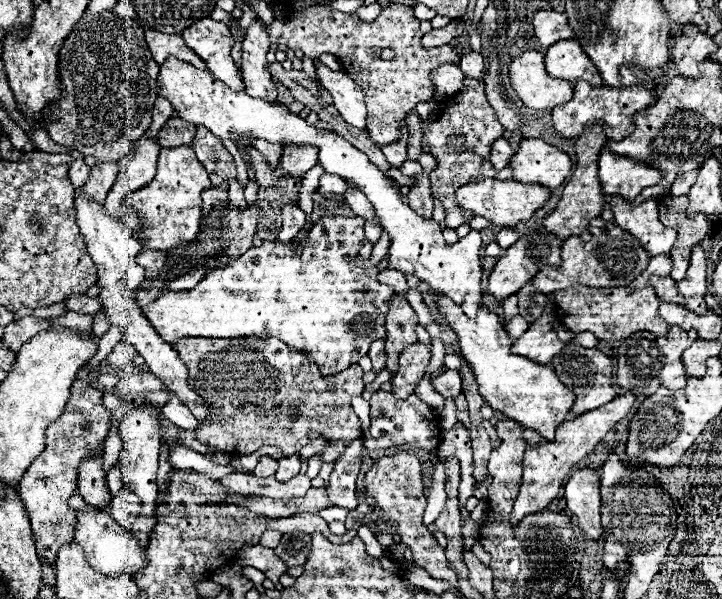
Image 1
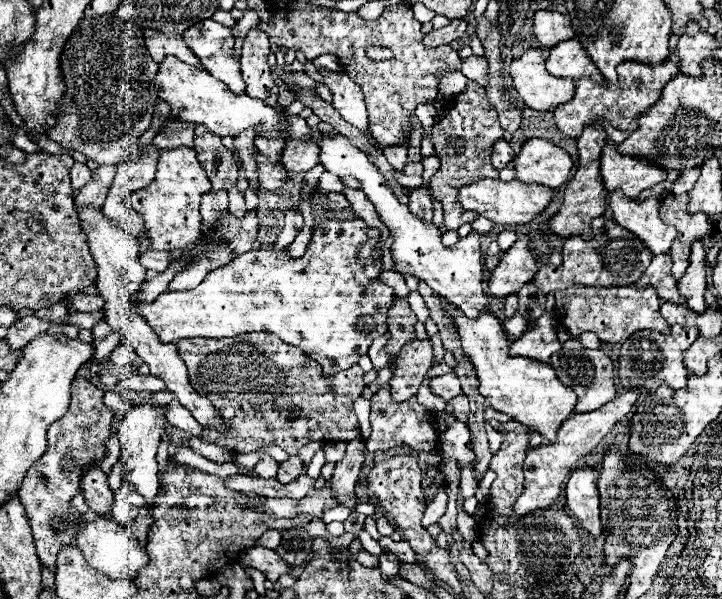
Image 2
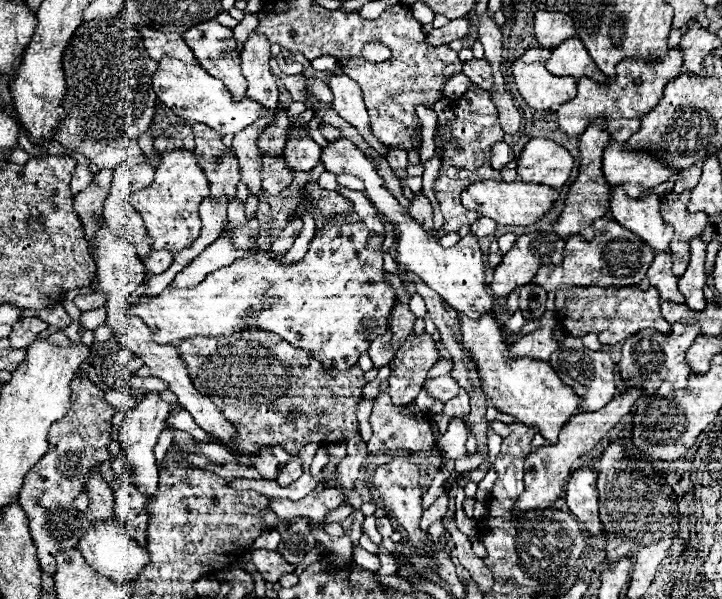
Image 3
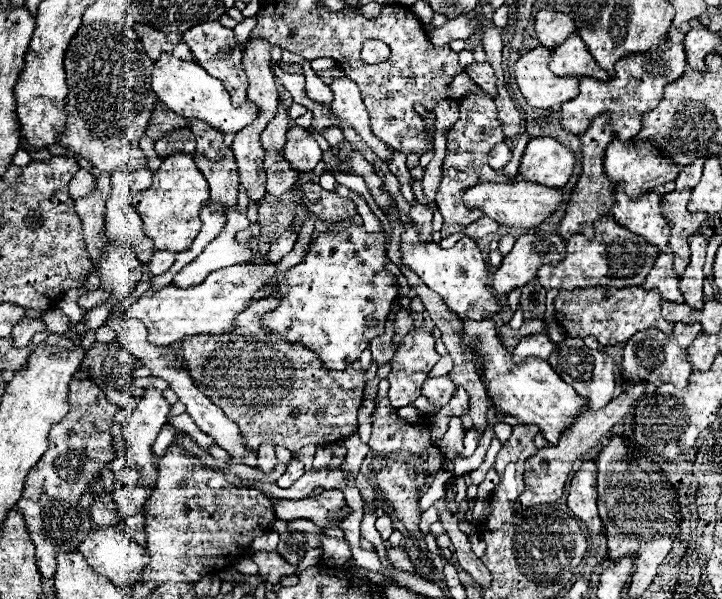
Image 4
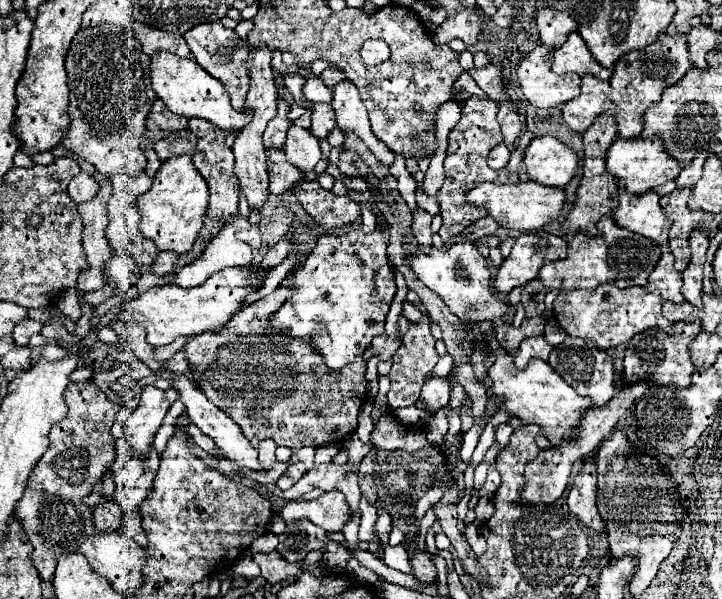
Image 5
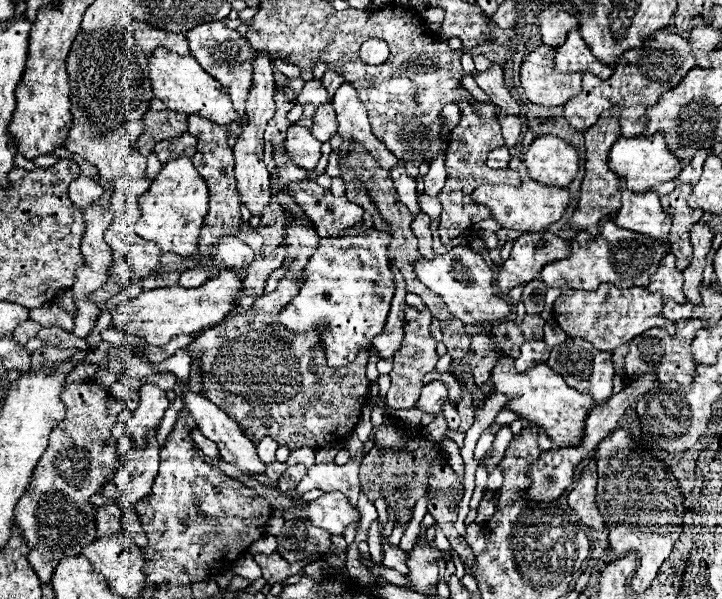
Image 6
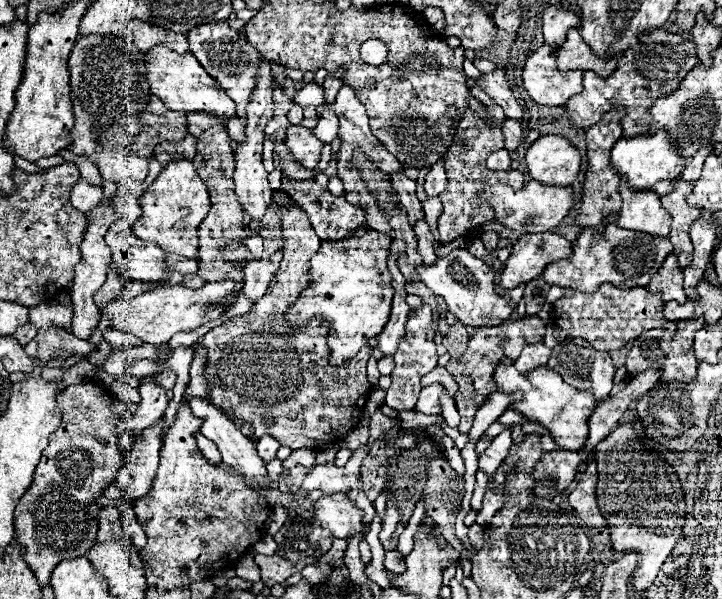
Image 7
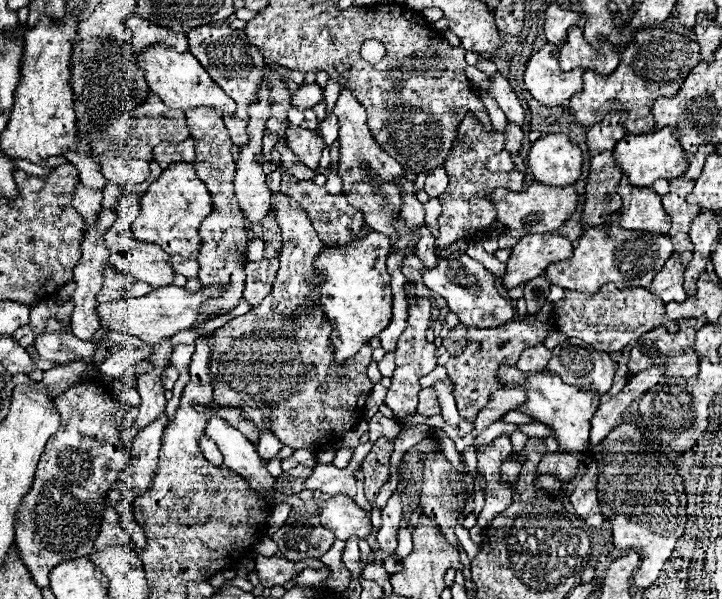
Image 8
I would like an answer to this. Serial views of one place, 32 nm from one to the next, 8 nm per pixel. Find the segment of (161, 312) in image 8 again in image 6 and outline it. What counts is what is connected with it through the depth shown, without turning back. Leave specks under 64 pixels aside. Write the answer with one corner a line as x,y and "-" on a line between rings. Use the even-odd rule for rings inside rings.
232,270
222,272
220,276
208,280
200,288
182,288
182,286
168,286
168,288
154,288
146,290
140,296
122,302
118,306
110,306
108,312
112,314
112,326
124,328
136,336
142,336
146,344
164,346
176,334
190,334
202,330
212,324
224,322
228,312
236,306
236,300
244,294
244,272
236,276

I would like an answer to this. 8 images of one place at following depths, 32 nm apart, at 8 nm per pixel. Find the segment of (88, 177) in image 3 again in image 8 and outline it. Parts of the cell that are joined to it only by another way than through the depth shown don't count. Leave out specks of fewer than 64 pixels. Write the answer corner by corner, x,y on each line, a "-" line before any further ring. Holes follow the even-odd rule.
84,184
76,186
76,194
74,194
74,208
84,216
84,232
88,232
94,224
96,224
96,214
102,208
102,192
94,192
88,190

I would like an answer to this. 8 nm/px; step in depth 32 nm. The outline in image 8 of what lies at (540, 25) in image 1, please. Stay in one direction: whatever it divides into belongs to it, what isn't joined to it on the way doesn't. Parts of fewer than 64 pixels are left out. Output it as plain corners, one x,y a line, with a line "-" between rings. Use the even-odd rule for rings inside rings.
550,6
546,10
546,20
544,20
544,30
546,30
546,38
548,42
554,42
554,44
564,44
566,40
566,32
570,26
578,24
576,18
572,16
570,10
562,10
558,6

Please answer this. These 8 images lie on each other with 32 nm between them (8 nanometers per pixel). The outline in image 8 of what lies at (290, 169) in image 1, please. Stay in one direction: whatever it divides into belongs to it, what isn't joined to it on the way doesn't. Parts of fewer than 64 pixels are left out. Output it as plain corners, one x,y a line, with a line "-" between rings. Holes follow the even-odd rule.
290,126
286,130
286,142
288,148
308,166
308,168
318,168
322,148
326,148
326,142
320,138
316,130
306,130
300,126

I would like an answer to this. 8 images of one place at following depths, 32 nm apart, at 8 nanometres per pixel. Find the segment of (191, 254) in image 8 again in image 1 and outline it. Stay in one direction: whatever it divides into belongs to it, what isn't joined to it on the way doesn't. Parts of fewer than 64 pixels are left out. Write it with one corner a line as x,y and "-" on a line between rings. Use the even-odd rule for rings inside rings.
190,146
162,148
154,180
126,198
128,208
136,210
142,218
142,232
138,234
138,240
142,240
146,248
156,250
170,250
196,240
202,222
200,194
210,186
210,178

